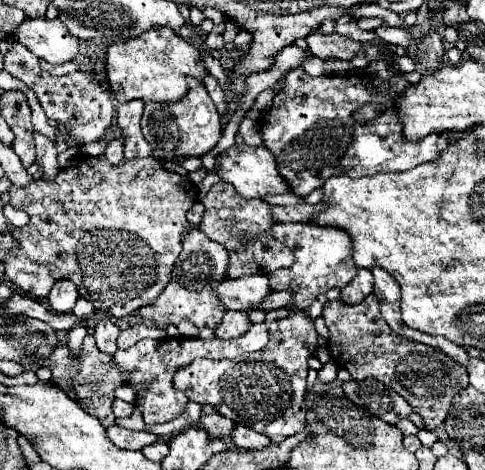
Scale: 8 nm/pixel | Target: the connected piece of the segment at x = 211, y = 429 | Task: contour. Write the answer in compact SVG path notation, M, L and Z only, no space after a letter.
M203 405L201 409L201 427L209 433L209 437L225 437L227 439L227 433L231 433L233 429L233 421L215 413L215 409L211 409L211 405Z

